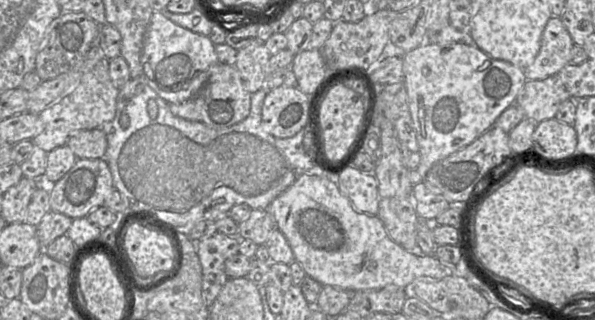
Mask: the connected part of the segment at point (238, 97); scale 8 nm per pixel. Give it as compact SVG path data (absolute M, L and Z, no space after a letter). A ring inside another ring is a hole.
M218 63L201 89L190 99L170 104L178 117L199 121L215 128L227 128L244 120L250 112L251 93L243 85L241 75L234 65Z

